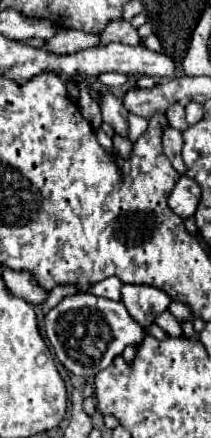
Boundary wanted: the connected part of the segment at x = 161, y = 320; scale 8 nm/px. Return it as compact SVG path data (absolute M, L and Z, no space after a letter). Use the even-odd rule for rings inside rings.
M163 311L161 315L155 317L155 323L171 337L181 337L183 331L181 331L181 325L175 321L175 317L169 313L169 311Z

